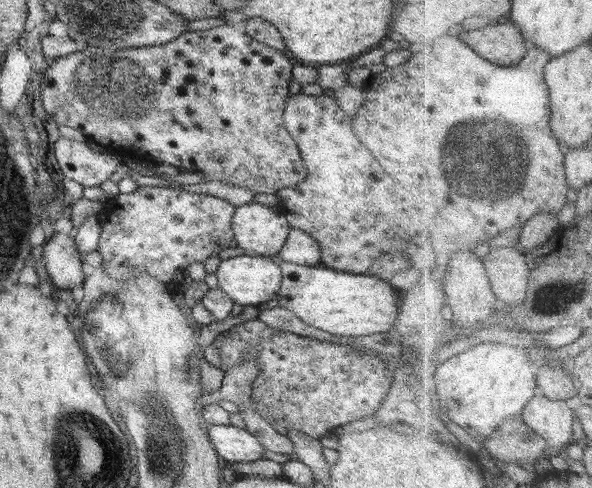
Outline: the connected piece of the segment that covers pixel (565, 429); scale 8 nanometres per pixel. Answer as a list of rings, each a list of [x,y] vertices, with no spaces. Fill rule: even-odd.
[[[541,392],[524,411],[526,423],[548,440],[551,452],[575,442],[576,417],[566,400],[554,401]]]

